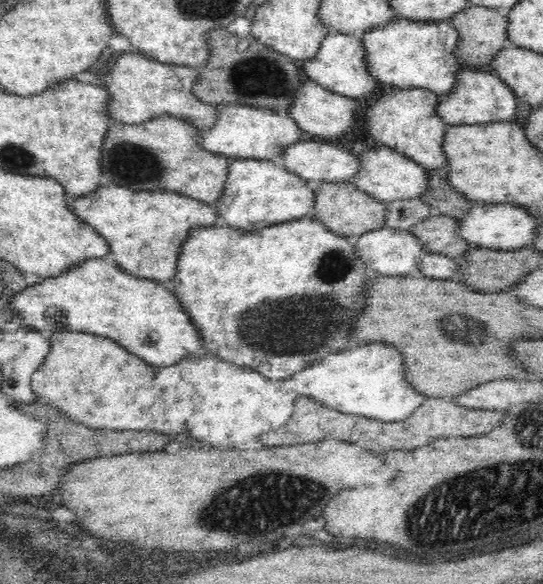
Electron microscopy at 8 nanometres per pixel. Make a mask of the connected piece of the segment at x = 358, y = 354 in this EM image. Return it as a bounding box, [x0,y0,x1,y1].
[290,343,424,421]

